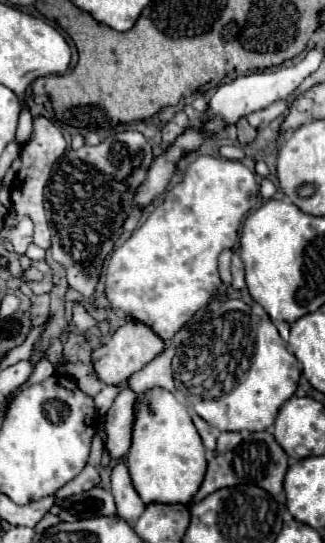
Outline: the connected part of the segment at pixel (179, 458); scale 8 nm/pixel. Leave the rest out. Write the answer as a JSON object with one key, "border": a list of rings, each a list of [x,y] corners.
{"border":[[[162,389],[158,403],[142,403],[134,407],[132,447],[126,465],[140,499],[148,503],[188,503],[200,487],[206,473],[206,457],[202,439],[190,419],[188,407],[170,391]]]}

